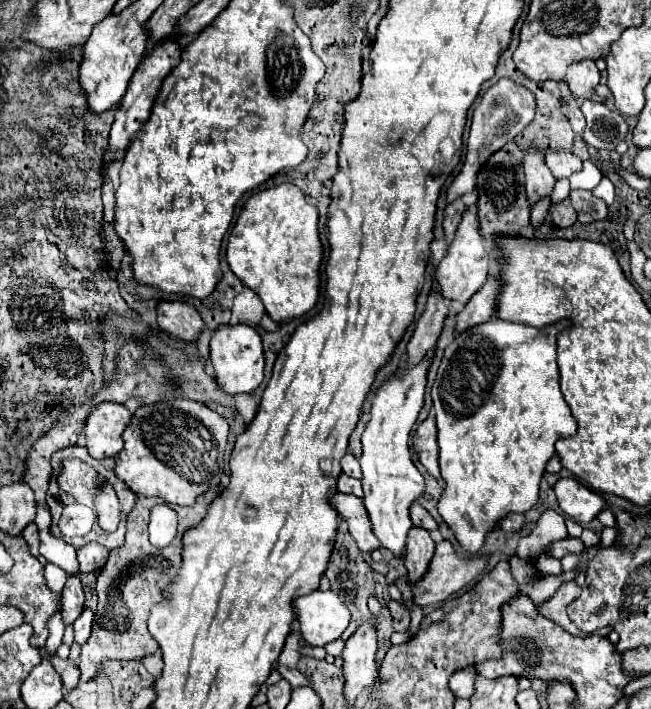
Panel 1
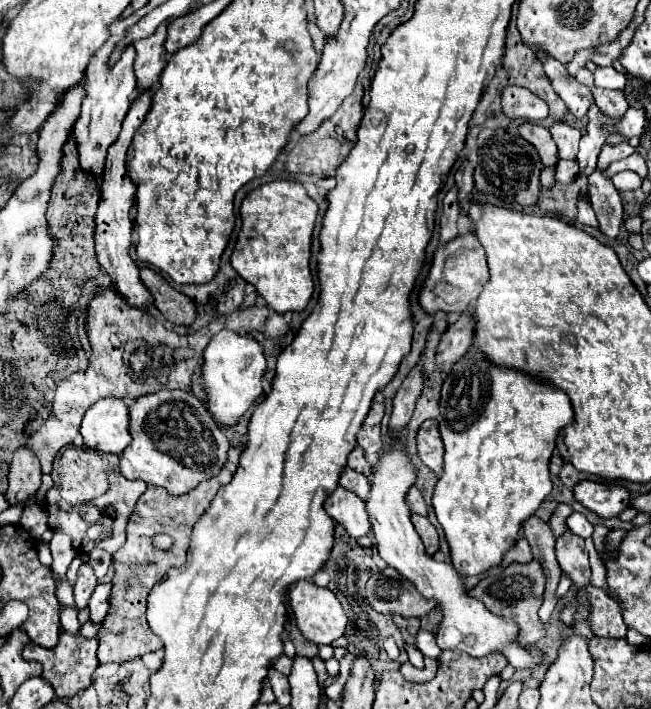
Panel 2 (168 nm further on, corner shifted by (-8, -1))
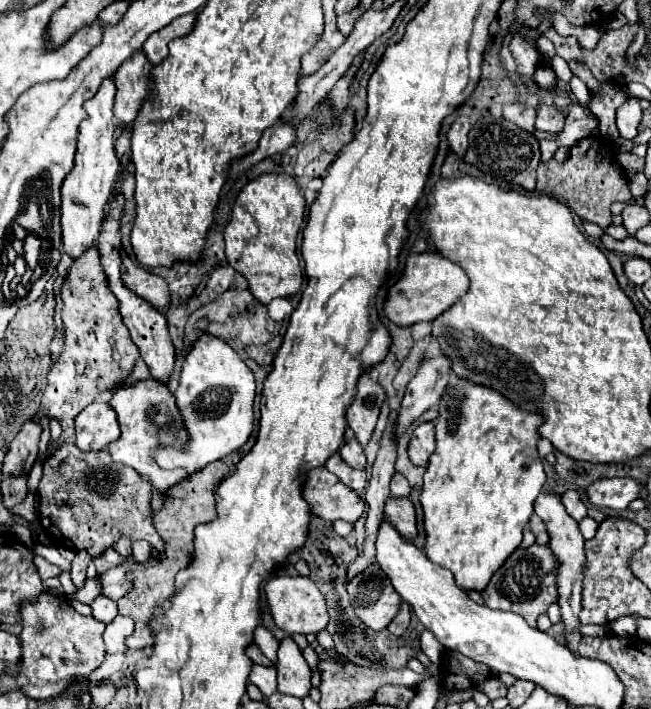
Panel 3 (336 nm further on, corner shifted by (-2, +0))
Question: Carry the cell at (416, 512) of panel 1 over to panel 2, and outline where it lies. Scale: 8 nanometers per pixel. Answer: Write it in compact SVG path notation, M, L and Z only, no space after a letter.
M411 488L409 494L407 494L407 506L411 512L415 514L421 514L421 516L427 516L427 506L425 506L425 500L421 496L421 492L417 488Z

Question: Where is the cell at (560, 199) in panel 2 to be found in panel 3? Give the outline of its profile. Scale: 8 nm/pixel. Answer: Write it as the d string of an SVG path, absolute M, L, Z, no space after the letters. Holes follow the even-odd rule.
M587 137L579 139L565 161L541 161L537 169L537 189L539 191L555 191L561 201L565 201L577 215L591 217L593 223L607 229L611 223L609 207L615 201L631 201L633 195L629 191L629 181L623 177L623 169L617 161L615 145L603 137ZM591 175L591 181L585 177Z

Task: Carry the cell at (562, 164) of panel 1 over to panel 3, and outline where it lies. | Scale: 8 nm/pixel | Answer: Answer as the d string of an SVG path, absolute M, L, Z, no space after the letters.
M539 105L537 107L537 119L535 119L535 127L539 131L551 131L551 133L561 133L563 131L563 123L565 123L565 113L559 111L557 107L547 107L547 105Z

